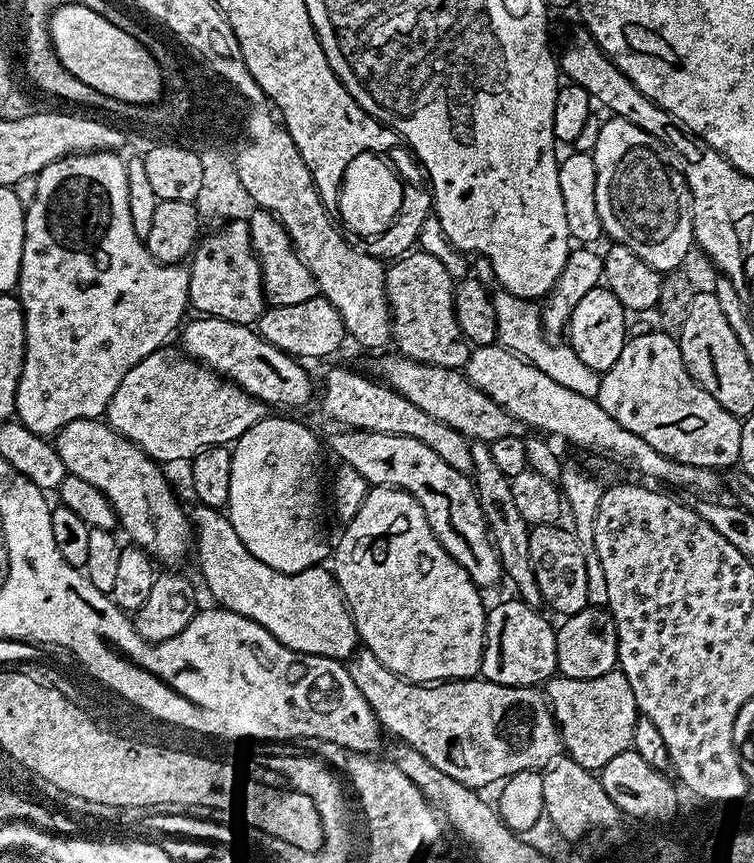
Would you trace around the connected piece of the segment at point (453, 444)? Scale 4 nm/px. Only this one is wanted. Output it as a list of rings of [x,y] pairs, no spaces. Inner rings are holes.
[[[332,368],[324,376],[324,412],[332,420],[337,420],[337,425],[344,428],[361,428],[367,432],[381,432],[382,434],[398,434],[406,438],[418,438],[422,446],[430,446],[446,466],[458,470],[463,476],[471,477],[473,475],[474,454],[472,453],[472,444],[468,437],[462,435],[458,430],[446,426],[446,422],[438,422],[438,418],[430,418],[426,410],[418,410],[410,398],[402,398],[394,389],[389,388],[383,382],[377,382],[375,379],[367,380],[364,376],[359,376],[356,372],[351,372],[348,368]]]

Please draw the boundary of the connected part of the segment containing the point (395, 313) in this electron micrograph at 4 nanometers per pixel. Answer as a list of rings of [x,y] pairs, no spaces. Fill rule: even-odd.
[[[413,250],[387,265],[384,273],[384,292],[388,296],[388,309],[392,312],[391,339],[396,340],[399,355],[408,356],[430,366],[463,369],[468,363],[470,345],[462,330],[458,330],[458,318],[454,314],[454,278],[434,258]]]

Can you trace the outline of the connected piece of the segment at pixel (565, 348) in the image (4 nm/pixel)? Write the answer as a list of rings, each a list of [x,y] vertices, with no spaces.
[[[503,290],[493,291],[492,301],[498,314],[496,339],[501,346],[518,354],[523,360],[530,361],[535,368],[542,370],[542,374],[554,378],[554,382],[567,386],[569,390],[574,390],[574,394],[586,394],[595,398],[600,390],[601,373],[586,366],[568,342],[556,344],[560,342],[554,342],[553,337],[544,331],[542,308],[537,301],[518,298],[518,294],[510,294]]]

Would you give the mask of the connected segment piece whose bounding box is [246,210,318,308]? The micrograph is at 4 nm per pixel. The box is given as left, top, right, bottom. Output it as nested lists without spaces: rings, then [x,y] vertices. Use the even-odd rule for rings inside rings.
[[[252,210],[246,216],[248,229],[250,230],[250,242],[252,249],[256,251],[256,257],[262,270],[262,286],[264,287],[265,301],[271,307],[295,306],[297,302],[310,302],[318,294],[314,274],[302,262],[302,258],[292,248],[290,234],[278,222],[274,214],[263,210]]]

